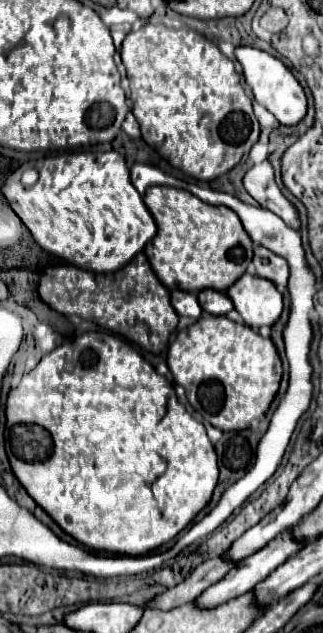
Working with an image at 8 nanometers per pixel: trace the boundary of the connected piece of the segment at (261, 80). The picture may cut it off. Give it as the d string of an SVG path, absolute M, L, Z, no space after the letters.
M237 47L235 57L243 65L243 77L251 85L255 101L273 113L281 125L297 125L307 115L307 97L303 87L277 57L255 47Z

